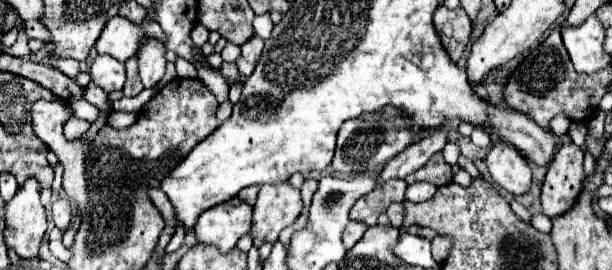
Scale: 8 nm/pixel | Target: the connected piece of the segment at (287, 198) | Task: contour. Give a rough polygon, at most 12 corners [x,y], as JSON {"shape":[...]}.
{"shape":[[289,181],[261,185],[251,239],[275,243],[301,213]]}

